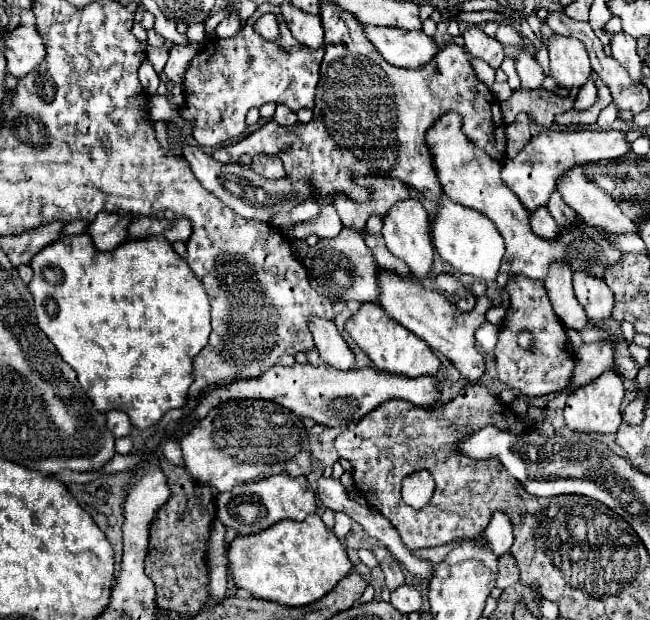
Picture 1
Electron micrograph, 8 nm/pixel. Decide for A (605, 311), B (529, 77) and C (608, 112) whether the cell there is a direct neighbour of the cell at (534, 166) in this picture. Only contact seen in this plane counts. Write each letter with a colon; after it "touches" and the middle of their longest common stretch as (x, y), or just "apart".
A: apart
B: apart
C: touches (602, 129)

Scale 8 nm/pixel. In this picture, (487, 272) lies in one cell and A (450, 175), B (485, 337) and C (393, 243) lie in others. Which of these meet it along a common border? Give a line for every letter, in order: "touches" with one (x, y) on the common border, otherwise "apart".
A: touches (487, 218)
B: apart
C: touches (431, 239)

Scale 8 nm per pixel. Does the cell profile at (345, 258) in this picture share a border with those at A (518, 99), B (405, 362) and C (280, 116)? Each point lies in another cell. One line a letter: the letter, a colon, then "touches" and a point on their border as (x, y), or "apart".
A: apart
B: touches (369, 301)
C: apart

